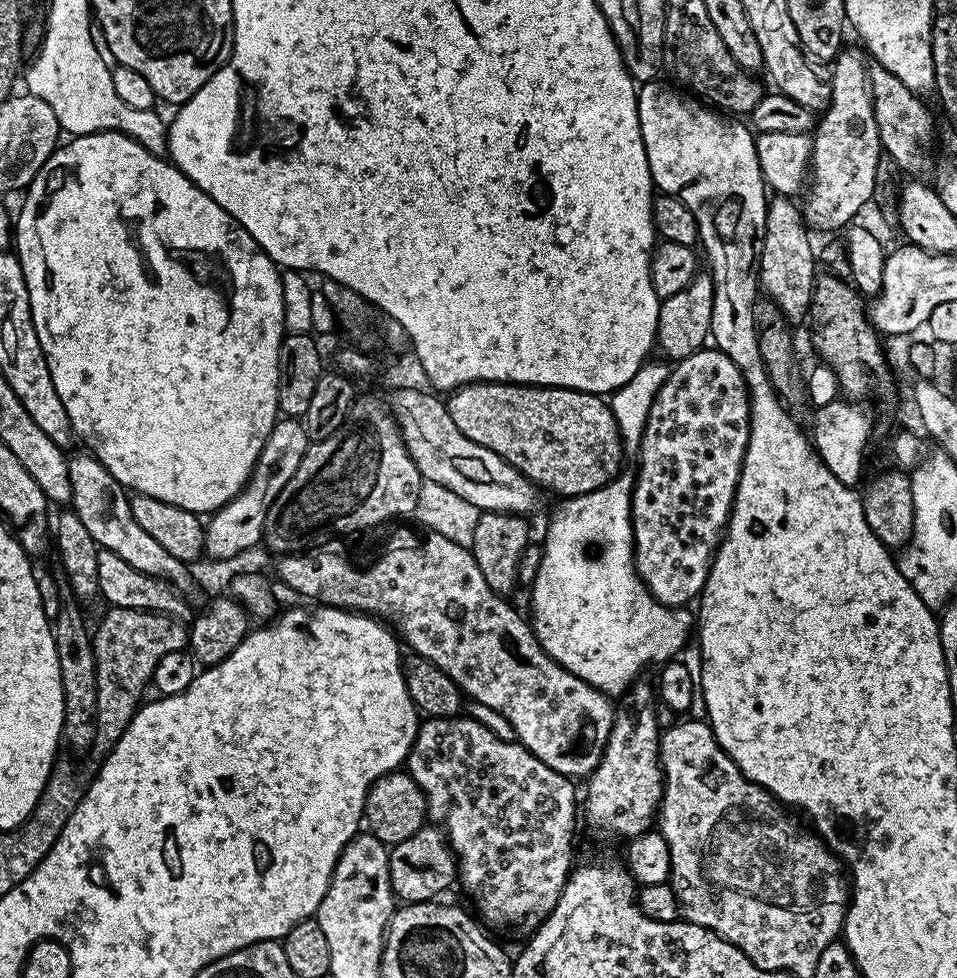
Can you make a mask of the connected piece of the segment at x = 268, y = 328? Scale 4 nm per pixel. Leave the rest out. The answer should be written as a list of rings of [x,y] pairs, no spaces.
[[[95,132],[85,136],[71,137],[67,142],[61,143],[56,151],[50,154],[50,158],[46,158],[42,170],[38,170],[38,174],[23,193],[23,196],[25,195],[24,205],[21,206],[20,213],[15,213],[14,216],[14,253],[21,262],[22,273],[25,274],[26,290],[29,291],[30,314],[33,315],[34,330],[37,331],[38,341],[41,342],[46,362],[49,364],[50,378],[54,380],[54,387],[66,408],[66,413],[69,414],[72,431],[80,440],[84,439],[84,444],[88,447],[85,449],[97,460],[100,460],[102,466],[106,466],[106,470],[110,470],[110,474],[121,486],[141,496],[158,498],[158,502],[170,502],[170,506],[178,506],[182,510],[190,510],[197,514],[217,512],[222,506],[226,506],[226,502],[233,500],[252,477],[256,459],[262,454],[262,446],[266,442],[266,438],[270,438],[270,430],[274,430],[280,412],[278,406],[280,344],[286,335],[284,307],[282,306],[282,282],[280,281],[281,269],[260,249],[258,242],[254,242],[254,238],[250,238],[244,225],[239,224],[235,216],[226,214],[226,210],[222,210],[222,206],[218,206],[218,202],[214,202],[214,198],[210,198],[201,188],[194,186],[194,182],[190,182],[190,178],[186,178],[186,174],[182,174],[175,164],[169,162],[165,157],[150,154],[150,150],[146,150],[141,144],[134,142],[134,138],[121,132]]]

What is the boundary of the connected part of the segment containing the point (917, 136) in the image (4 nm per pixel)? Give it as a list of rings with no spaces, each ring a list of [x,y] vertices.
[[[872,62],[867,65],[869,90],[872,91],[872,100],[874,108],[874,116],[877,119],[878,134],[881,135],[881,146],[883,151],[888,152],[890,157],[900,167],[901,173],[907,174],[912,178],[924,178],[924,176],[933,171],[934,168],[934,152],[928,149],[928,143],[932,140],[932,114],[927,106],[920,101],[921,97],[913,92],[911,88],[906,86],[906,82],[902,82],[902,78],[898,78],[894,74],[890,74],[890,70],[886,70],[878,63]]]

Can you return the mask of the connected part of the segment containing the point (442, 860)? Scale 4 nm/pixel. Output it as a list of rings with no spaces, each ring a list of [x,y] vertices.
[[[425,826],[405,841],[391,845],[390,867],[392,891],[401,901],[422,904],[435,901],[448,887],[458,880],[456,855],[448,844],[447,835],[439,827]]]

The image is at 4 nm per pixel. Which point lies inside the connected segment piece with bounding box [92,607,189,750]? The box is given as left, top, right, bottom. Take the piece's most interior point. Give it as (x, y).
(127, 643)

